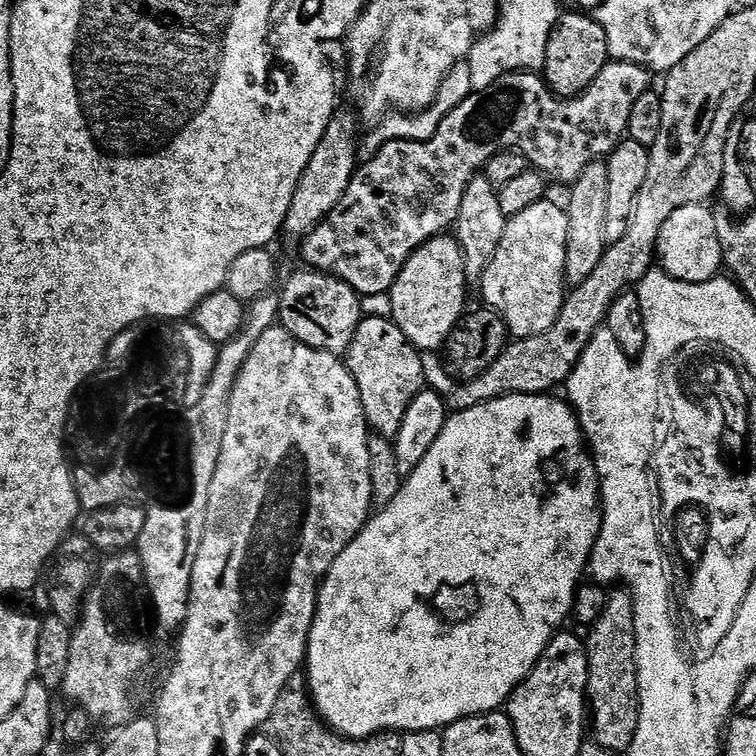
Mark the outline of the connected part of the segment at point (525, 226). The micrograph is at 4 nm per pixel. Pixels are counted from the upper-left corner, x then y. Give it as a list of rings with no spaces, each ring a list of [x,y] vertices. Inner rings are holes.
[[[539,200],[530,210],[509,219],[502,242],[498,242],[498,250],[478,286],[488,303],[485,305],[504,319],[509,333],[518,340],[550,331],[566,299],[568,213],[550,200]]]

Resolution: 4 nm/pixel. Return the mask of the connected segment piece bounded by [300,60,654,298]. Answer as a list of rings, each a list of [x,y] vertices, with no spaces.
[[[612,60],[585,92],[571,98],[557,96],[539,71],[510,73],[485,92],[473,91],[440,123],[430,140],[390,140],[375,149],[376,156],[357,167],[338,206],[334,206],[331,214],[309,236],[303,237],[300,252],[308,263],[305,265],[336,276],[364,298],[391,293],[408,259],[427,240],[447,233],[455,225],[466,186],[483,173],[490,158],[500,152],[519,150],[528,157],[529,165],[549,181],[557,180],[571,186],[588,166],[611,156],[620,141],[627,137],[630,110],[634,110],[634,102],[650,90],[651,80],[654,76],[647,68]]]

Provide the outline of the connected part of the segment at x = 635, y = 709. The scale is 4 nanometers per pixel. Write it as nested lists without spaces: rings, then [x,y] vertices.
[[[627,590],[608,592],[608,601],[595,624],[587,629],[588,690],[590,705],[590,736],[613,754],[627,753],[638,730],[640,695],[636,669],[636,631],[632,593]]]

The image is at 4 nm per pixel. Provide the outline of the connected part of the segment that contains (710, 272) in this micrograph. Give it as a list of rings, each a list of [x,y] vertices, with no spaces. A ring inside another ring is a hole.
[[[703,203],[686,204],[674,210],[662,228],[657,244],[658,264],[663,271],[682,282],[706,282],[721,275],[724,251],[718,238],[716,212]],[[721,268],[721,272],[720,272]]]

